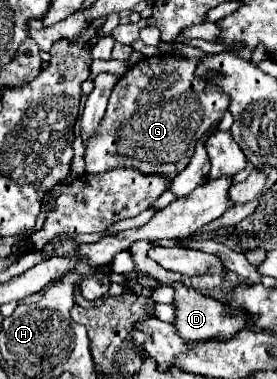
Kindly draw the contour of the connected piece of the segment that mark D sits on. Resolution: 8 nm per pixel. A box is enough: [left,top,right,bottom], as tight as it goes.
[172,282,252,342]

